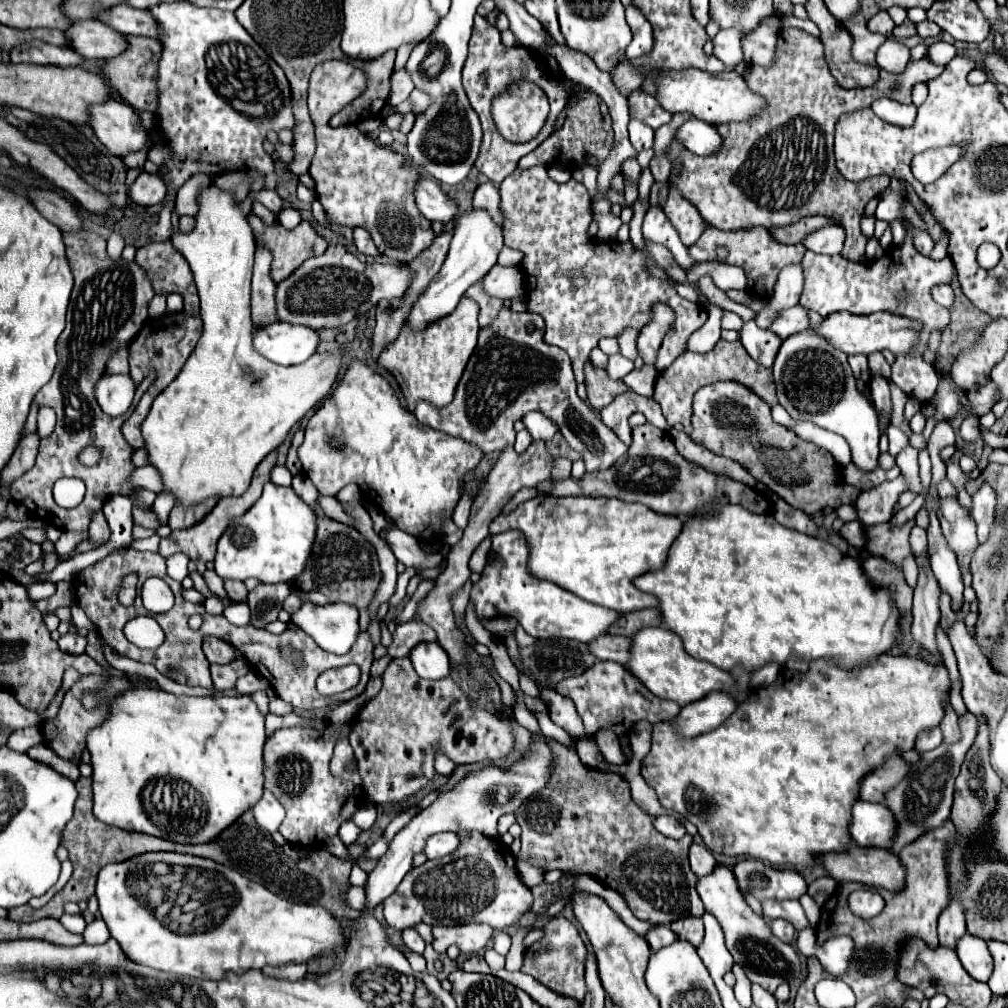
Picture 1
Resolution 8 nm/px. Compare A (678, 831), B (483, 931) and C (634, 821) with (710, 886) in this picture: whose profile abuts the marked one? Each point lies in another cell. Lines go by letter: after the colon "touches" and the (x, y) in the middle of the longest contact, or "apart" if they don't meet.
A: apart
B: apart
C: touches (700, 895)

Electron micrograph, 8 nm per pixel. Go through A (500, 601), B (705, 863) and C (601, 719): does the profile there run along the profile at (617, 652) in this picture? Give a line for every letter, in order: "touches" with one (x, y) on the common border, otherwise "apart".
A: touches (597, 636)
B: apart
C: touches (613, 661)

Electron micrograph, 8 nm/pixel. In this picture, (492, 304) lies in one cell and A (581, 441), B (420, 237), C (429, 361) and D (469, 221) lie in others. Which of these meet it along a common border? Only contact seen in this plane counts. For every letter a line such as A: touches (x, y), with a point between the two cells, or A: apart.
A: touches (492, 319)
B: apart
C: touches (477, 307)
D: touches (471, 286)

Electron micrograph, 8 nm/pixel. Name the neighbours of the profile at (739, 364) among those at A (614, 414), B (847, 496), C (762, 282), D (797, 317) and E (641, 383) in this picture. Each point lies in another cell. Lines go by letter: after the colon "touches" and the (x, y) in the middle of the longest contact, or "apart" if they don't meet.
A: touches (662, 412)
B: touches (720, 381)
C: apart
D: apart
E: touches (654, 384)

